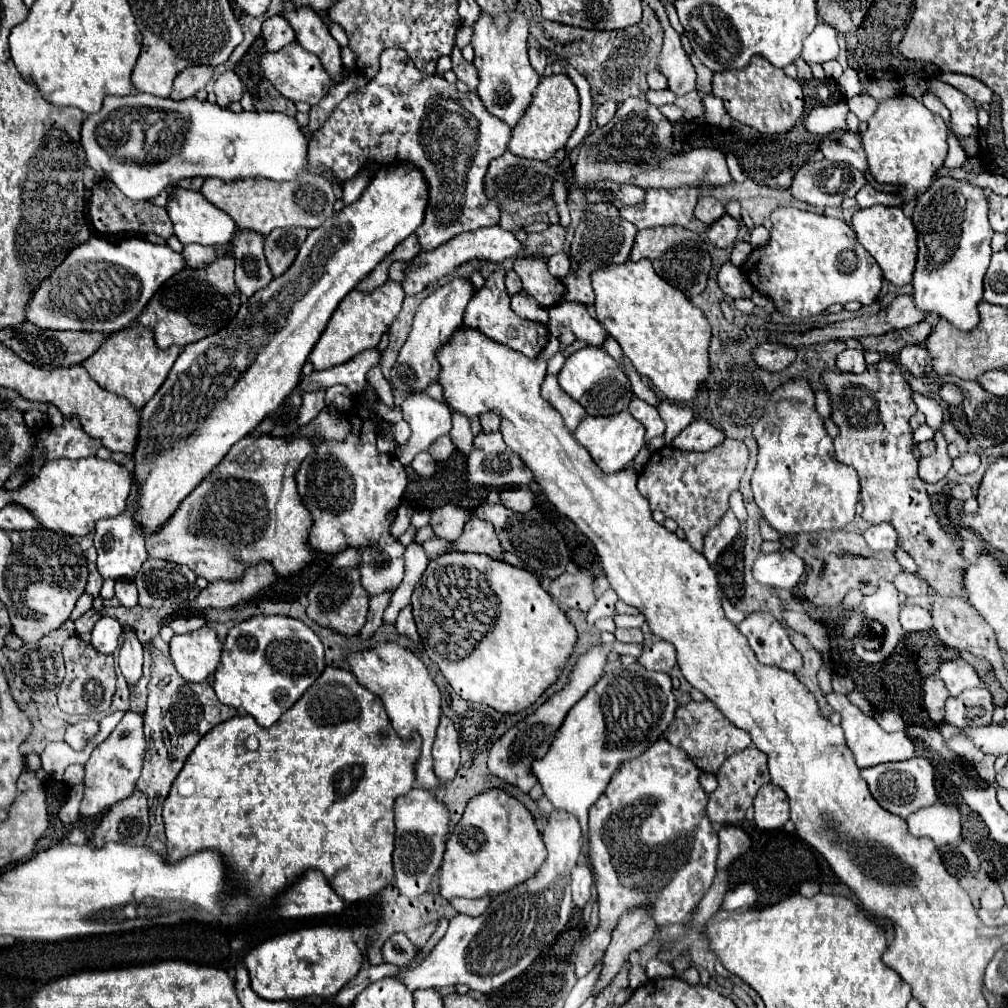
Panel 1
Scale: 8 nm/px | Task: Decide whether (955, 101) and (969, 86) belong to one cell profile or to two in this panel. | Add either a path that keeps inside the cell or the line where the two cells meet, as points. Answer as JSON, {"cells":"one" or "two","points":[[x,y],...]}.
{"cells":"two","points":[[938,77],[962,91],[964,95],[967,95],[975,103]]}

